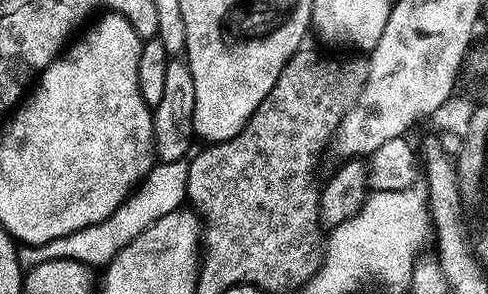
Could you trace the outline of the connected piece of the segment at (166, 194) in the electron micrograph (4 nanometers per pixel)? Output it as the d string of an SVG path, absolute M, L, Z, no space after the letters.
M159 162L151 167L147 177L127 195L126 200L116 208L105 220L93 224L84 230L73 232L69 236L61 236L44 246L24 246L18 247L20 263L24 267L30 268L41 264L45 260L54 258L72 258L78 262L88 264L106 264L121 252L149 224L161 220L161 216L169 216L169 212L180 209L187 202L187 162Z

